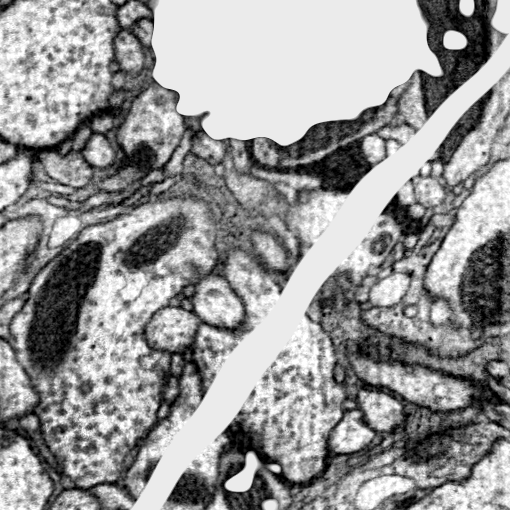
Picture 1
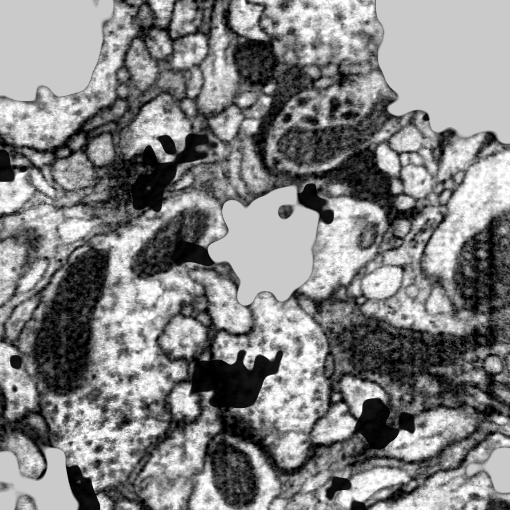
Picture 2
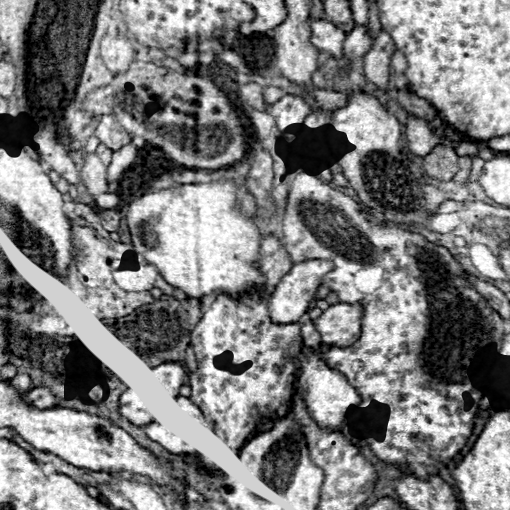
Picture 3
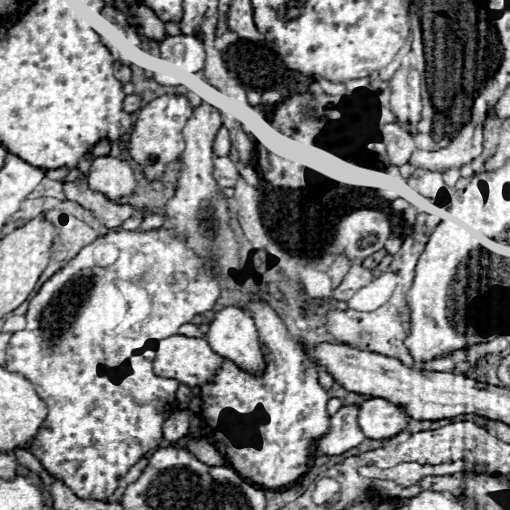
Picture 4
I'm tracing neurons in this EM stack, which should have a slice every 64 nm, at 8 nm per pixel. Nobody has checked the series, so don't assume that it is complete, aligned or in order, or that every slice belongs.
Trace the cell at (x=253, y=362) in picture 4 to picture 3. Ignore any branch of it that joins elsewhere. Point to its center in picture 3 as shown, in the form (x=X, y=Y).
(x=292, y=298)

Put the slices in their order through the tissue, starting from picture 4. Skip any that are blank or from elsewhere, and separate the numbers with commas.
4, 1, 2, 3

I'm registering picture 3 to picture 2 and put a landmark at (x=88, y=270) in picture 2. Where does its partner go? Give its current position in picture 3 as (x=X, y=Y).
(x=430, y=262)

